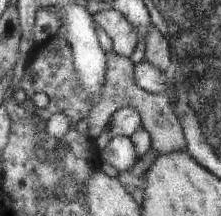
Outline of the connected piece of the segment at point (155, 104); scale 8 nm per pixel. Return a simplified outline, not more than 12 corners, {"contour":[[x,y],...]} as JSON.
{"contour":[[106,54],[103,94],[89,114],[99,138],[117,110],[139,110],[158,154],[186,150],[170,90],[146,92],[133,64]]}

